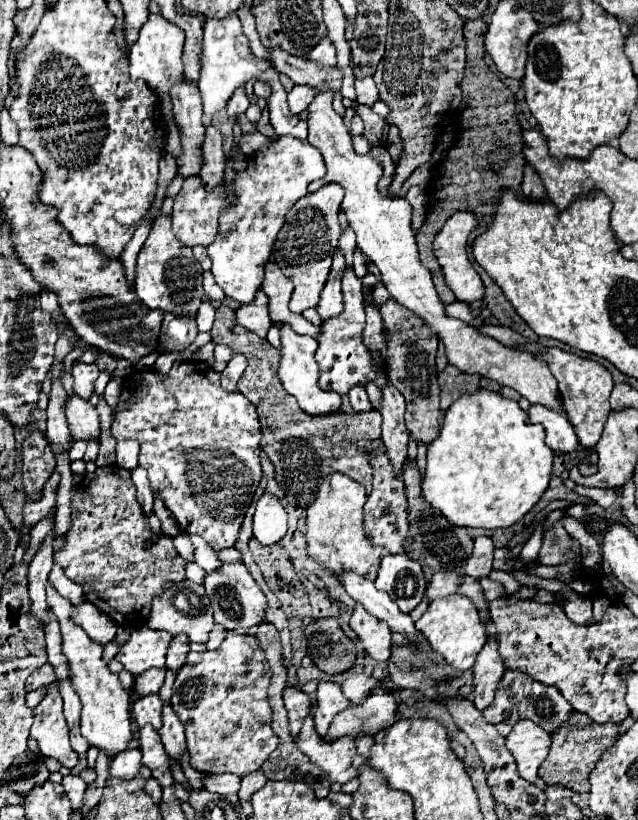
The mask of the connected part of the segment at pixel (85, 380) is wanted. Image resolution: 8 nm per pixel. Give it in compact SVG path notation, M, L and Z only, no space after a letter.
M75 363L71 369L71 375L75 379L75 393L81 395L81 399L89 399L95 391L95 381L99 377L99 367L95 363Z

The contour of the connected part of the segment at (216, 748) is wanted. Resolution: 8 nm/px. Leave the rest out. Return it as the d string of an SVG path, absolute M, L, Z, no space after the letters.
M229 631L219 649L205 653L191 651L187 655L187 663L177 673L173 685L171 707L179 717L179 721L183 721L185 725L187 749L191 757L189 763L193 769L201 773L235 773L239 777L261 769L263 761L279 745L279 739L271 729L273 711L267 701L269 683L271 683L271 667L255 637L237 635L235 631Z

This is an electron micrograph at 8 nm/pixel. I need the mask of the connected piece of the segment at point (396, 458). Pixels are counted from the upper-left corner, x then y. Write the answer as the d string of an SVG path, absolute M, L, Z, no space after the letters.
M393 387L383 389L383 401L379 413L383 415L383 443L385 449L391 457L391 465L395 469L395 475L401 477L405 461L407 461L407 443L409 443L409 433L405 429L405 399L403 395Z

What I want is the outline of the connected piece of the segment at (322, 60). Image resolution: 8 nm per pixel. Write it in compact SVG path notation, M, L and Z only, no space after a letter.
M323 39L309 55L311 61L319 63L319 65L335 65L335 47L331 43L331 39Z

